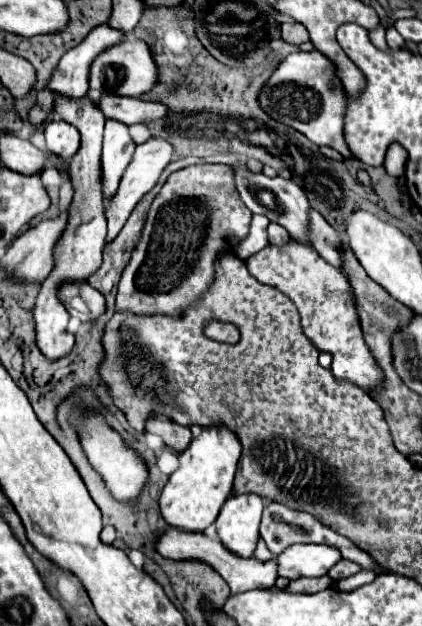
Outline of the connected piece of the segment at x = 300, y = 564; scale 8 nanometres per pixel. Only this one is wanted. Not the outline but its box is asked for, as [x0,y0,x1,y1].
[278,545,342,579]

